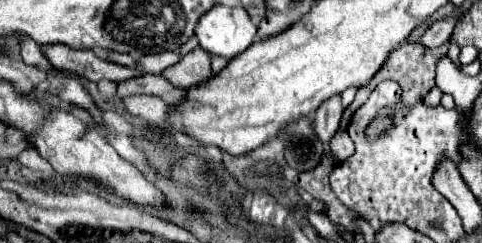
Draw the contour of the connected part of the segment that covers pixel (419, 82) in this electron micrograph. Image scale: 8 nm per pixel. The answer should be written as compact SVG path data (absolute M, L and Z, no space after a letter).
M403 43L403 45L399 45L399 47L389 55L389 59L385 61L385 65L377 71L377 75L371 79L371 83L365 83L363 87L359 87L359 91L357 91L357 95L355 95L355 101L353 101L353 103L345 109L345 113L343 113L341 127L347 125L349 115L353 115L353 113L367 101L369 93L371 93L371 91L377 87L377 83L381 83L383 79L393 79L393 81L397 81L397 83L401 85L401 89L403 89L403 103L415 105L419 99L423 99L423 97L427 95L427 91L435 85L435 65L437 65L439 57L447 53L447 43L445 43L443 47L439 47L439 49L435 49L435 53L437 53L437 55L431 55L431 49L421 47L421 43Z

